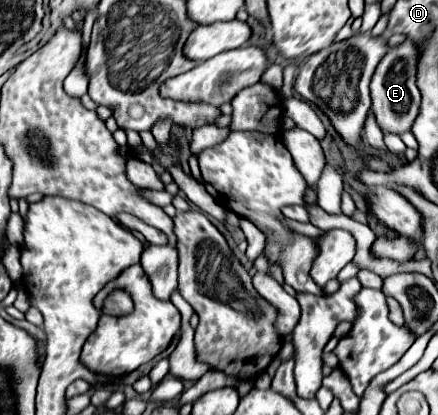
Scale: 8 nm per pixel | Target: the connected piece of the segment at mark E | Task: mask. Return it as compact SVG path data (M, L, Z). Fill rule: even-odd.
M405 39L397 47L389 47L387 55L377 65L375 75L371 79L371 97L377 123L381 125L383 131L393 131L401 135L413 127L421 103L421 91L417 87L417 65L419 65L419 47L411 39Z

